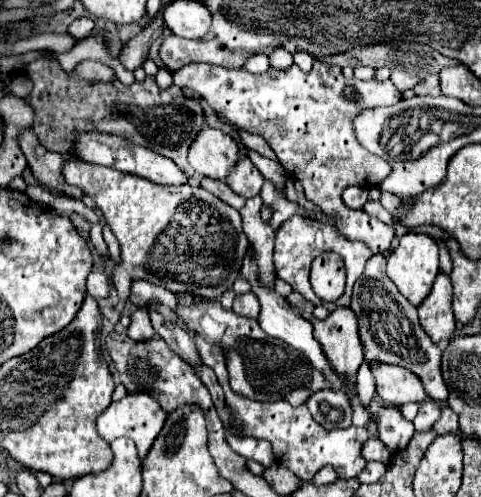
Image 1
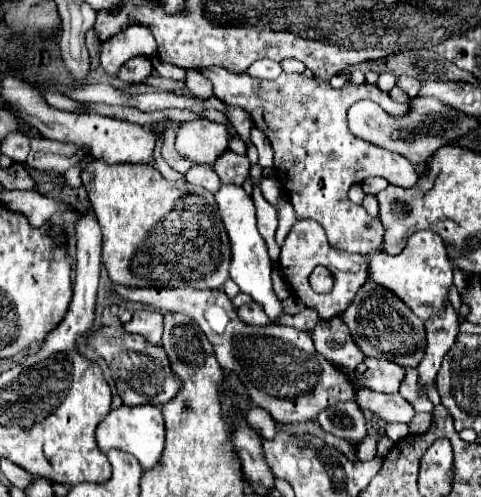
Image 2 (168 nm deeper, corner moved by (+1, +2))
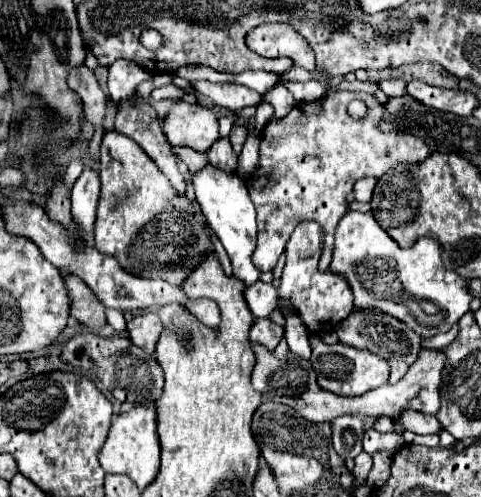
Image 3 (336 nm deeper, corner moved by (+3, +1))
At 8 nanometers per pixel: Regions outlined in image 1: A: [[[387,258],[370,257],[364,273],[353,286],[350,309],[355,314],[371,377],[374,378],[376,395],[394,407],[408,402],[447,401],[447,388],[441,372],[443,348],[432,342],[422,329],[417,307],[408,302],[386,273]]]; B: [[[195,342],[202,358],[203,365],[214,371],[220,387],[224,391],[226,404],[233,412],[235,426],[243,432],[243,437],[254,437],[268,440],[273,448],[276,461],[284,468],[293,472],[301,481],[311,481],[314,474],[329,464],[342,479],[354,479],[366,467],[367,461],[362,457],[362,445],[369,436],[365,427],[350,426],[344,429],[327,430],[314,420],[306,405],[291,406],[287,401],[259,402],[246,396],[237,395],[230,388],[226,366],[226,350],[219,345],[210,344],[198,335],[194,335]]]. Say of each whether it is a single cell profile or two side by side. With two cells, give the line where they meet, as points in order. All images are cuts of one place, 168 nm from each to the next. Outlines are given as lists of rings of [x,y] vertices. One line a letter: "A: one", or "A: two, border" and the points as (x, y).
A: two, border (372, 360), (378, 359), (383, 363), (409, 369), (421, 381), (425, 393), (431, 400)
B: one

